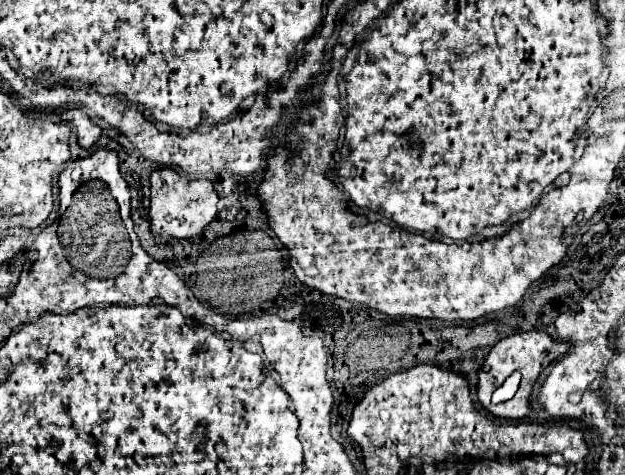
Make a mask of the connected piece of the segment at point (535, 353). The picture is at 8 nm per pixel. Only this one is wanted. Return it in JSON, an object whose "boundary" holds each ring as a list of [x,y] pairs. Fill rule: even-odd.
{"boundary":[[[529,331],[529,333],[517,333],[517,335],[511,335],[511,337],[505,337],[501,339],[493,349],[491,353],[487,355],[481,371],[479,371],[479,401],[481,405],[493,413],[495,417],[503,417],[503,419],[523,419],[531,413],[531,391],[533,391],[533,385],[537,381],[537,377],[541,375],[541,371],[553,363],[557,357],[565,355],[569,349],[567,341],[555,341],[549,333],[543,333],[543,331]],[[513,371],[521,371],[523,379],[521,379],[521,385],[519,385],[519,391],[515,395],[515,399],[507,401],[507,403],[499,403],[499,405],[493,405],[491,403],[491,393],[499,387],[499,383],[505,381],[505,377],[509,377]]]}

